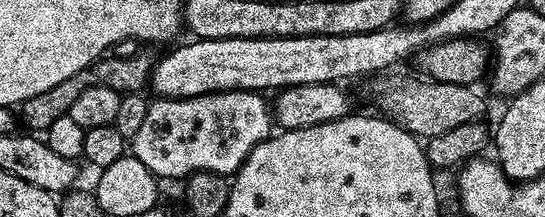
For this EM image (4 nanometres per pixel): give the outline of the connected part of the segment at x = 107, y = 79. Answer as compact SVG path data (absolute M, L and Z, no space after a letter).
M139 53L127 58L121 58L114 54L101 57L84 71L74 73L74 77L66 77L66 81L58 81L58 85L54 85L54 89L46 89L46 93L38 93L38 97L30 97L26 102L19 104L19 122L21 119L28 126L25 128L29 132L47 132L48 127L54 125L54 121L58 121L58 117L68 113L70 105L74 105L74 97L78 97L78 93L82 93L82 89L94 85L106 85L110 89L121 93L143 92L149 86L153 62L153 56L150 57L145 53Z

